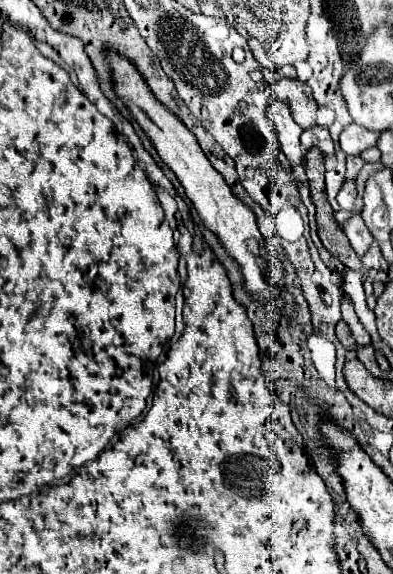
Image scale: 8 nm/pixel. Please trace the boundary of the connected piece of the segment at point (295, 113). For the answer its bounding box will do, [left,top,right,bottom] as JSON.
[274,79,318,129]

